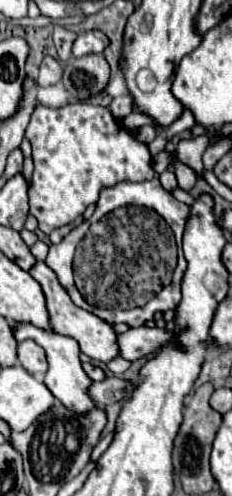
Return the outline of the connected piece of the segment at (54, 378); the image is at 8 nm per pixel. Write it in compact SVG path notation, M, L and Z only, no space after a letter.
M16 323L16 339L24 341L24 339L34 339L36 343L40 343L48 355L48 371L44 375L44 385L50 389L50 393L64 403L64 407L68 407L68 411L76 411L76 413L88 413L92 409L98 407L98 403L88 395L88 387L92 385L92 379L88 379L88 375L84 373L82 365L80 365L80 349L78 343L70 337L64 337L60 333L52 333L52 331L42 331L30 323Z

